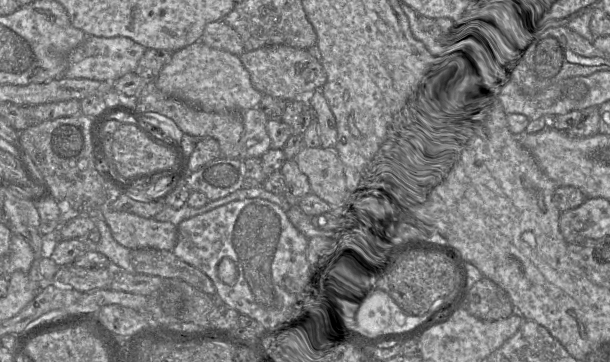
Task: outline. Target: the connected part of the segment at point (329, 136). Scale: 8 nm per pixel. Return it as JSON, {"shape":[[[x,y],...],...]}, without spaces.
{"shape":[[[315,90],[306,97],[318,122],[321,147],[335,149],[338,141],[336,119],[321,90]]]}

